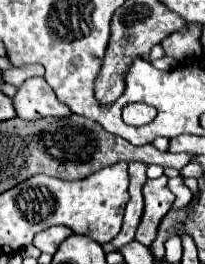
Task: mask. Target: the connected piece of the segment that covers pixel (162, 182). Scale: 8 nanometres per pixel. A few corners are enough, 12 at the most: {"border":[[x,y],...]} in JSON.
{"border":[[167,176],[147,180],[135,240],[149,246],[173,200]]}

